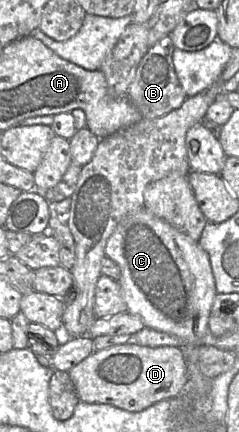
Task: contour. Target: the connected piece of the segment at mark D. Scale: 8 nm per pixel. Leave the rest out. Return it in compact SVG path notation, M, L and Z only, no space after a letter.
M118 344L94 351L68 373L80 401L110 404L130 412L140 412L165 399L182 397L187 382L183 349L175 346Z

